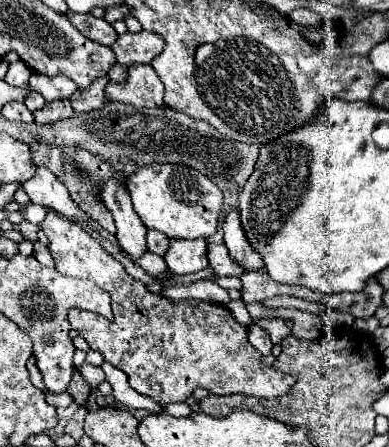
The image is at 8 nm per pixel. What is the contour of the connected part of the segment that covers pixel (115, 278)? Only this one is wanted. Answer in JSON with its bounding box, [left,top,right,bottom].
[41,212,295,406]

